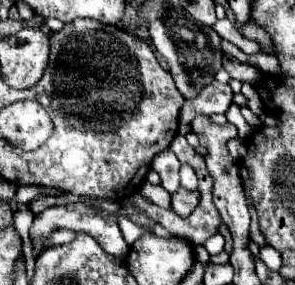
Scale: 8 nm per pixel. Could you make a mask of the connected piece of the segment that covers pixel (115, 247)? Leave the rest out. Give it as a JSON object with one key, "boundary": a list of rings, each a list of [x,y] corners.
{"boundary":[[[66,203],[66,205],[54,205],[46,211],[42,211],[32,227],[30,227],[30,239],[32,243],[40,241],[40,239],[46,239],[54,229],[72,229],[72,231],[88,231],[88,235],[92,235],[100,247],[108,253],[108,255],[114,255],[114,257],[126,257],[128,251],[130,251],[130,245],[124,241],[122,233],[120,233],[120,227],[118,227],[118,221],[116,221],[116,215],[112,213],[106,213],[106,211],[100,211],[100,209],[92,209],[92,207],[86,207],[82,203]]]}

